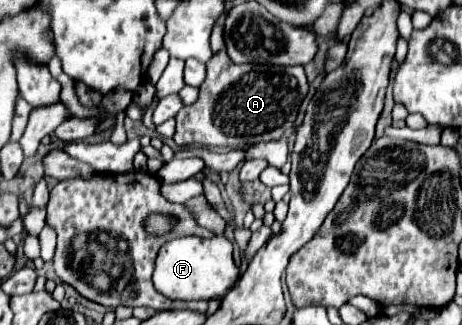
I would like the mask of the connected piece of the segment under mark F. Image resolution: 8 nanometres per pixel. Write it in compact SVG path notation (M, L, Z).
M185 236L169 240L161 246L155 262L153 284L155 288L177 300L213 300L225 296L239 280L239 266L233 260L233 244L225 236L197 238Z

